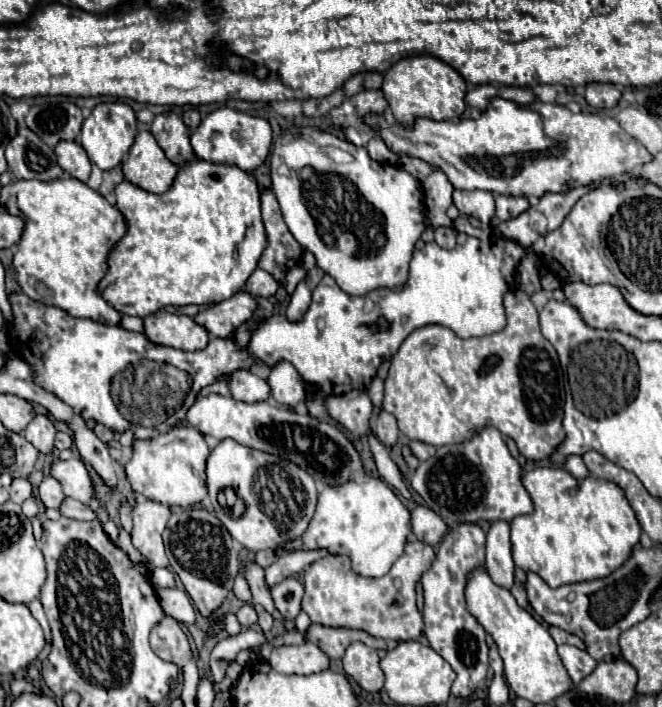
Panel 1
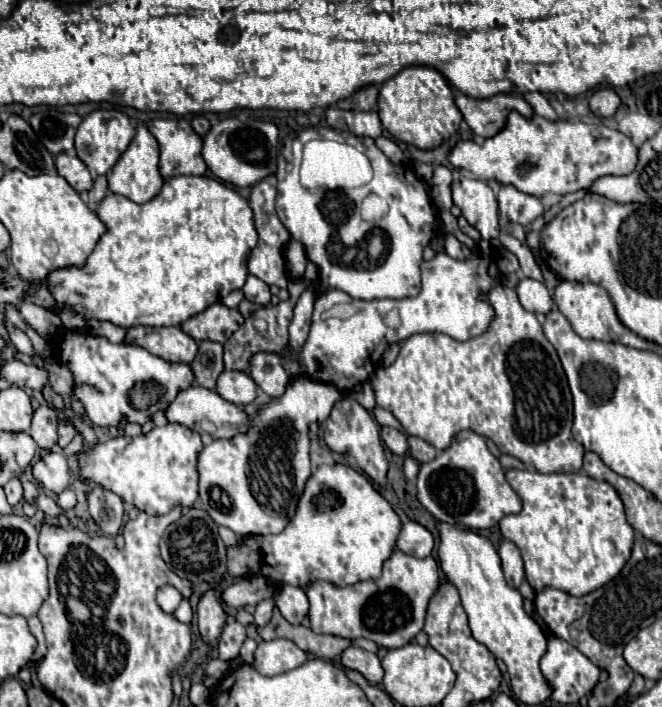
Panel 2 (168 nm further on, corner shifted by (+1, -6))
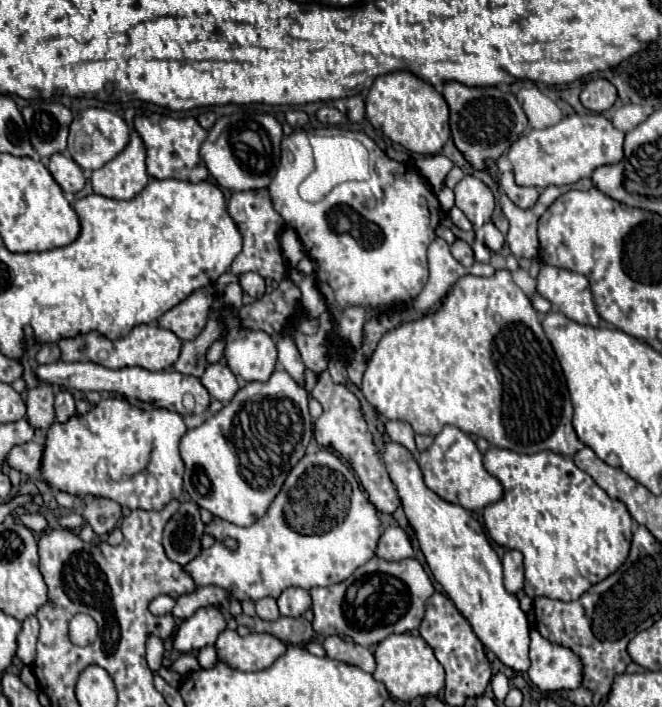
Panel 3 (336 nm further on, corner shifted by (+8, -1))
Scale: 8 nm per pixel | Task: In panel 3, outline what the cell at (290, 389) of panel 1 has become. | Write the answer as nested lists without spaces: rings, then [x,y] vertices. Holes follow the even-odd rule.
[[[213,305],[211,307],[211,317],[219,319],[219,323],[221,323],[221,337],[225,341],[223,357],[225,357],[227,367],[235,375],[243,377],[245,381],[265,381],[265,379],[269,379],[269,375],[275,371],[275,363],[277,363],[277,349],[275,349],[273,339],[265,331],[245,329],[241,325],[239,311],[233,309],[233,307],[221,305],[219,309],[215,309],[215,305]]]

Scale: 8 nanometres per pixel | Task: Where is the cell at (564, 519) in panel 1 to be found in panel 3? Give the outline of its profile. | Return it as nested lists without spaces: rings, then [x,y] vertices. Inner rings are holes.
[[[489,447],[489,451],[483,455],[483,465],[503,485],[503,497],[485,507],[483,523],[495,543],[523,553],[527,573],[525,593],[529,597],[543,595],[549,599],[575,601],[589,587],[603,581],[623,565],[631,547],[633,519],[625,503],[611,499],[589,473],[575,467],[571,457],[557,455],[553,451],[523,455],[511,449]]]

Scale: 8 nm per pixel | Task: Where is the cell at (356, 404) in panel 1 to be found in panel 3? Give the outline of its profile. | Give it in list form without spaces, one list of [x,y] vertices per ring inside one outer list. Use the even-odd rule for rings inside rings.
[[[323,371],[317,379],[317,385],[311,393],[321,405],[323,405],[323,413],[321,417],[315,421],[315,441],[323,447],[331,447],[335,449],[355,471],[361,487],[365,489],[369,501],[377,507],[379,513],[389,513],[393,515],[397,505],[399,505],[399,497],[397,491],[385,471],[383,459],[379,449],[373,445],[373,437],[367,429],[367,423],[361,415],[361,407],[359,407],[359,399],[345,387],[345,385],[335,385],[329,377],[329,371]]]

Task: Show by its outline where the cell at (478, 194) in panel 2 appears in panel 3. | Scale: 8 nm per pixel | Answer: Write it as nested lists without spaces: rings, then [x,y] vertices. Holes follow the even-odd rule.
[[[467,175],[457,183],[453,191],[455,191],[455,205],[467,215],[473,227],[481,227],[483,223],[491,221],[495,197],[481,179]]]

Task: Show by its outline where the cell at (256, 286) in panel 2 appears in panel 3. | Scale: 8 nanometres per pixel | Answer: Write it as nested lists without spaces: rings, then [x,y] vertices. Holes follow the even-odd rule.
[[[245,273],[245,275],[241,275],[239,283],[241,283],[243,291],[249,293],[251,297],[255,297],[255,299],[259,299],[265,293],[265,281],[257,273]]]

